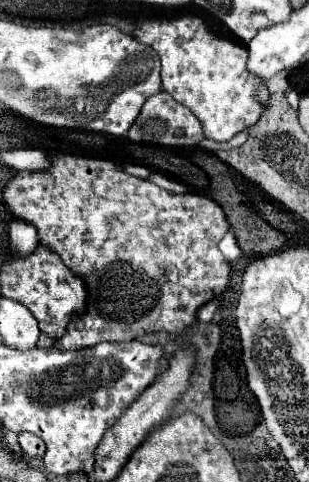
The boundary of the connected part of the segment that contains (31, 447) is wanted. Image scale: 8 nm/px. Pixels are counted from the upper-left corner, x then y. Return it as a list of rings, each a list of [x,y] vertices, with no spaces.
[[[19,433],[19,445],[27,457],[41,459],[45,455],[45,443],[33,433]]]

